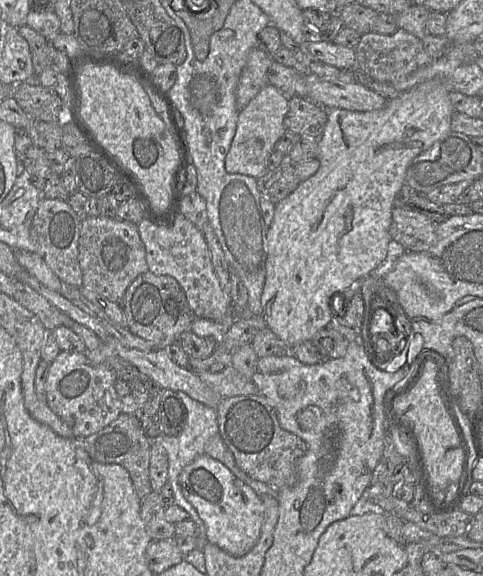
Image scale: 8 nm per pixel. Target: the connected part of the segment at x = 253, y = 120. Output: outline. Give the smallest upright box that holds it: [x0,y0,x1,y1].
[225,84,289,179]

